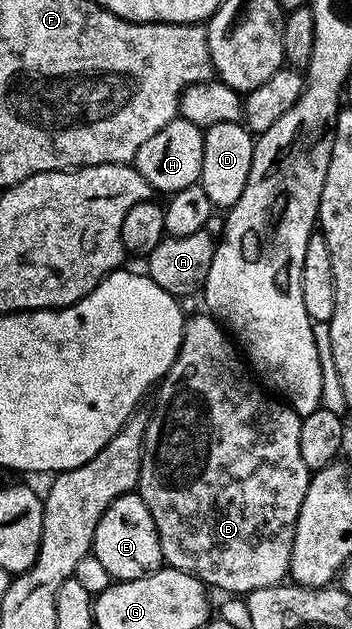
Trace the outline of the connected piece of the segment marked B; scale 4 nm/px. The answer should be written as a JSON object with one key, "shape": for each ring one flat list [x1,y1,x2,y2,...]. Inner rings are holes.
{"shape":[[207,312,196,314,193,318,191,315,185,321,178,356,172,367,168,369,167,376,159,383,155,394,156,411,154,409,151,411,148,431,144,437,144,455,140,465,138,493,140,499,146,504,146,508,150,508,150,516,154,516,154,524,158,528,158,540,164,557,163,565,192,574,213,591,225,590,223,593,228,596,247,596,258,588,281,585,289,577,290,552,294,548,296,521,298,512,302,512,302,500,306,500,306,488,310,477,306,460,302,460,301,415,296,414,287,402,273,396,257,381,253,371,246,365,235,341]]}

